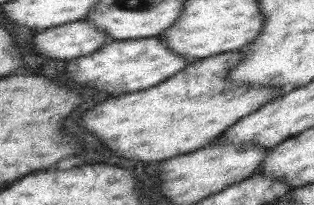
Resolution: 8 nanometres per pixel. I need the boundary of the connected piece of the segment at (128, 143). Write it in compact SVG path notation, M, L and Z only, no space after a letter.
M238 50L186 64L181 72L153 88L107 99L95 109L85 111L79 117L79 125L89 133L95 131L97 139L101 139L105 147L113 149L113 155L145 163L169 159L173 155L195 151L203 145L211 145L211 141L242 117L280 96L279 88L233 84L227 80L227 73L244 56L245 53Z

